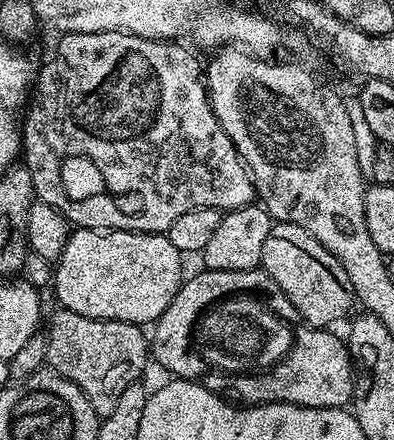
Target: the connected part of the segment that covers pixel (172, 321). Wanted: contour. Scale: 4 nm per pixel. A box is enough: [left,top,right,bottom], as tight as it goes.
[151,267,298,375]

